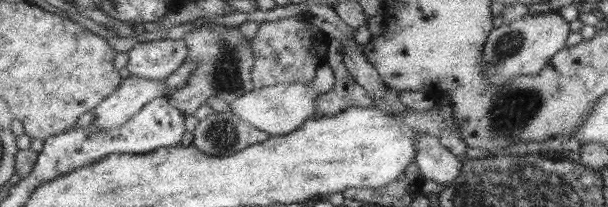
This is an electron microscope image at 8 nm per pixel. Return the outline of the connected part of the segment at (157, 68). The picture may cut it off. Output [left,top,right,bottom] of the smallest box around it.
[128,40,190,81]

